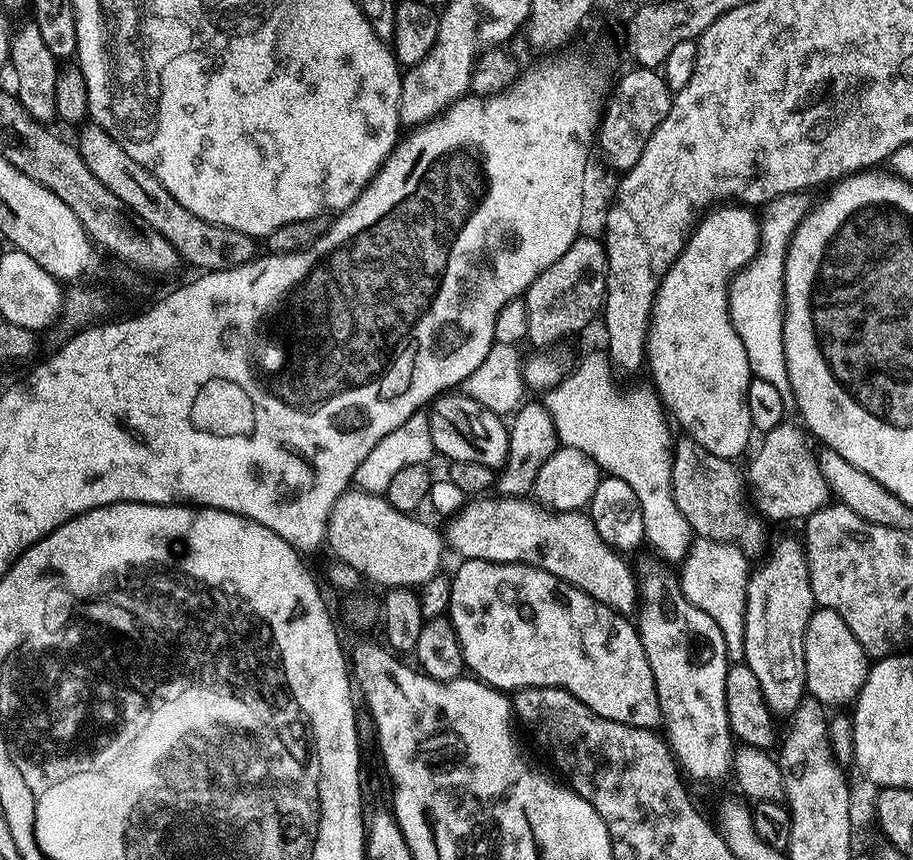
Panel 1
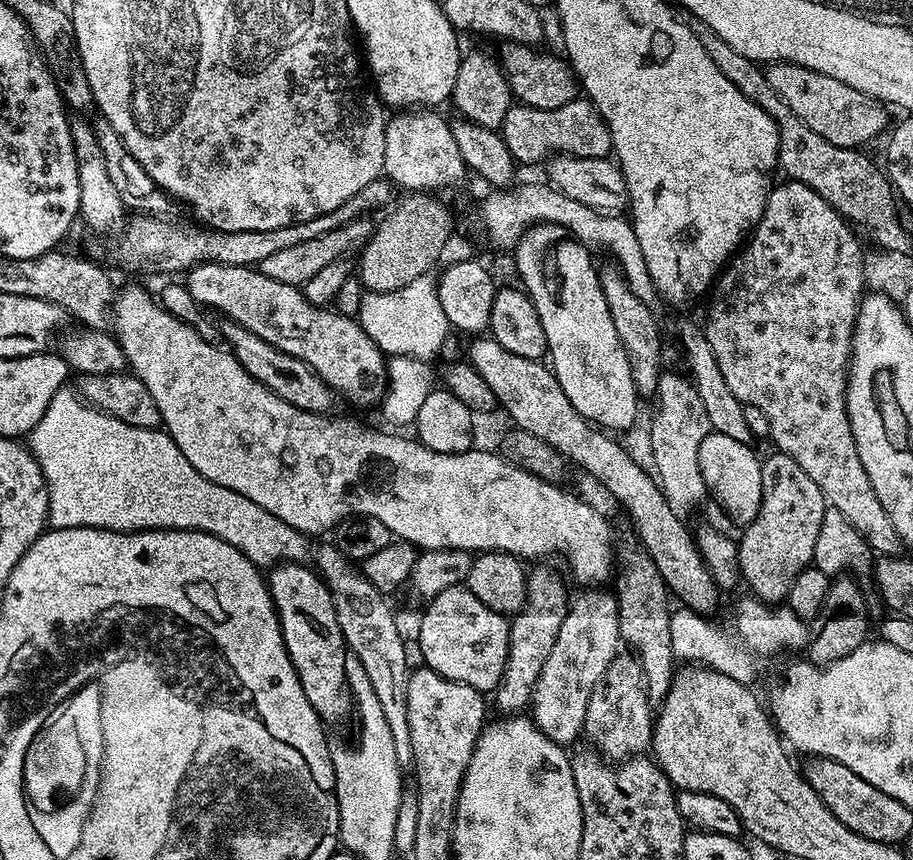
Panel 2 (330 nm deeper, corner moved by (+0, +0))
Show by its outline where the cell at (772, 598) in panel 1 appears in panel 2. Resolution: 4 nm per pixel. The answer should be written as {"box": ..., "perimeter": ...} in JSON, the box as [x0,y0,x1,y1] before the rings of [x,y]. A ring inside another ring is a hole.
{"box":[738,451,826,605],"perimeter":[[[777,451],[776,456],[772,456],[769,460],[765,459],[760,465],[762,470],[762,498],[760,499],[760,508],[751,520],[747,521],[744,537],[739,537],[738,551],[740,553],[740,575],[743,583],[748,583],[752,590],[751,595],[757,600],[762,600],[767,604],[779,605],[781,602],[787,601],[788,595],[792,592],[794,582],[804,572],[805,568],[812,564],[812,555],[814,554],[814,544],[818,542],[818,530],[822,530],[822,518],[824,517],[824,509],[826,501],[822,490],[818,490],[818,482],[814,482],[814,478],[810,478],[810,474],[806,474],[806,470],[802,470],[802,466],[798,466],[798,462],[794,462],[794,458],[790,458],[786,453]]]}

